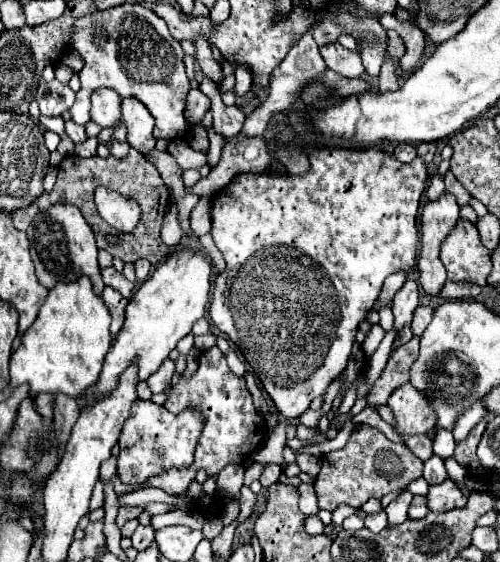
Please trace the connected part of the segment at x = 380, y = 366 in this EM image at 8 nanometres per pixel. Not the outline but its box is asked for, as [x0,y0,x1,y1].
[357,331,397,399]

